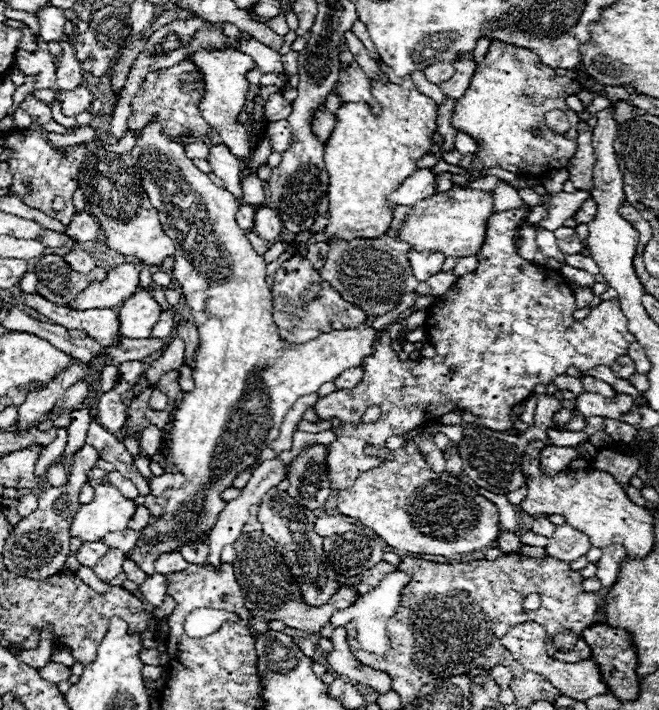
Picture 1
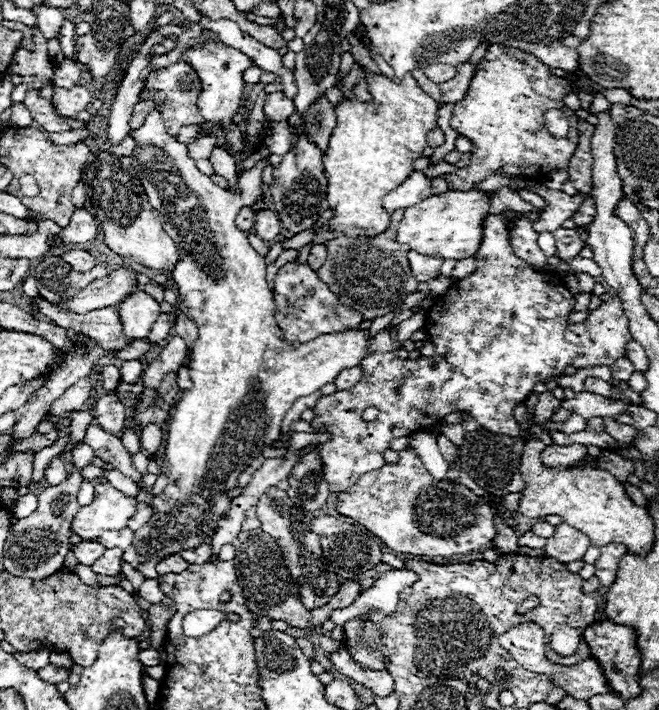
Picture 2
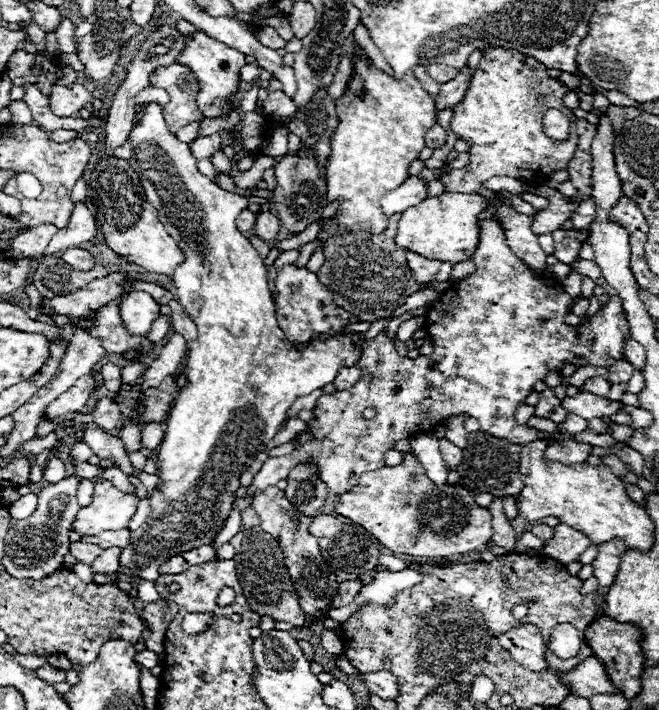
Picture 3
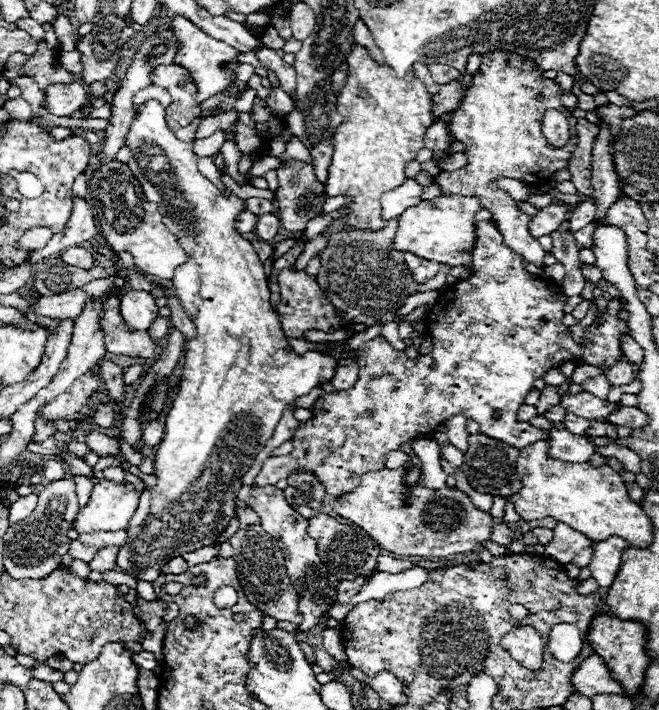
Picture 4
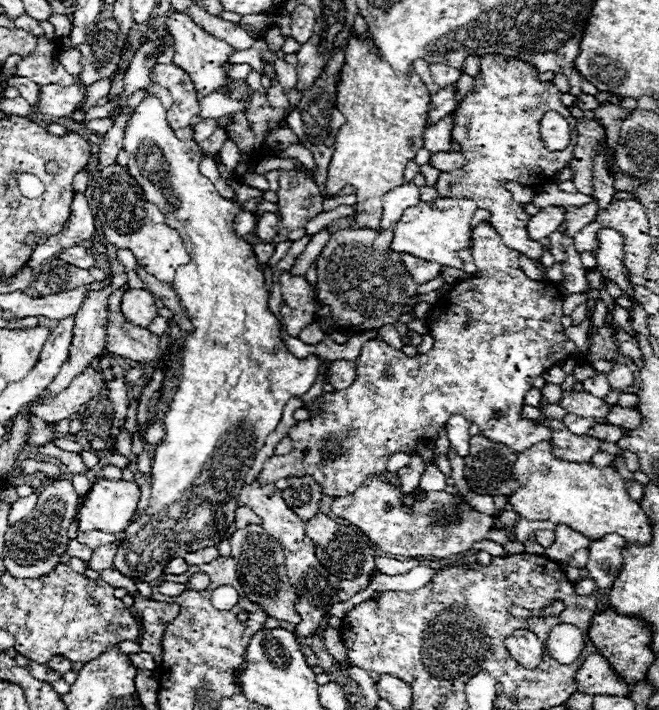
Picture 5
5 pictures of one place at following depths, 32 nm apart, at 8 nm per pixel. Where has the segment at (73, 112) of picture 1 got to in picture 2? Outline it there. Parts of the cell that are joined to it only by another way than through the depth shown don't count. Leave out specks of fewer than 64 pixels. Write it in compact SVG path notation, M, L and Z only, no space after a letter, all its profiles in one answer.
M76 84L72 90L54 88L52 104L58 108L58 114L62 116L76 116L78 112L86 110L90 102L92 102L92 94L80 84Z

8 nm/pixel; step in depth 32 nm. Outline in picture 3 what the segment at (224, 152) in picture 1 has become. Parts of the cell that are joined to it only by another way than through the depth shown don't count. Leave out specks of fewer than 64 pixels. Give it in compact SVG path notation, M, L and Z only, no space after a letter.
M216 150L216 152L210 156L210 162L214 164L214 168L216 168L218 174L226 174L226 176L230 176L232 162L230 162L230 158L228 158L222 150Z

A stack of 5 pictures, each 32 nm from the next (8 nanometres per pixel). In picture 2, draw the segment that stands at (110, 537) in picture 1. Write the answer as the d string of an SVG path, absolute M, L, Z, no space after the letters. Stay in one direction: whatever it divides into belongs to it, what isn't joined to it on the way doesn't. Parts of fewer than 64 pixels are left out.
M130 528L126 530L118 530L118 532L106 532L100 538L96 538L96 542L104 544L106 548L120 548L126 550L128 546L132 546L134 542L134 532Z

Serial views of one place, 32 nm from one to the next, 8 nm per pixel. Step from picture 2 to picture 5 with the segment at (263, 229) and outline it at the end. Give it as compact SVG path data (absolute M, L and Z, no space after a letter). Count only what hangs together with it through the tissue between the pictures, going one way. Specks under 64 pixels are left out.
M266 212L258 218L254 234L264 242L272 242L272 238L278 234L278 226L280 226L280 218L272 212Z

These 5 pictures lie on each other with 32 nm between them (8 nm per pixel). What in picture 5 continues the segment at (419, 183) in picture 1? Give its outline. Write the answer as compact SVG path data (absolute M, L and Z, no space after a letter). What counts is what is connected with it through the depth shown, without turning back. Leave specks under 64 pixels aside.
M404 182L402 186L390 190L382 198L382 226L380 230L388 228L392 222L398 222L402 212L410 206L416 206L420 202L420 186L414 182Z

